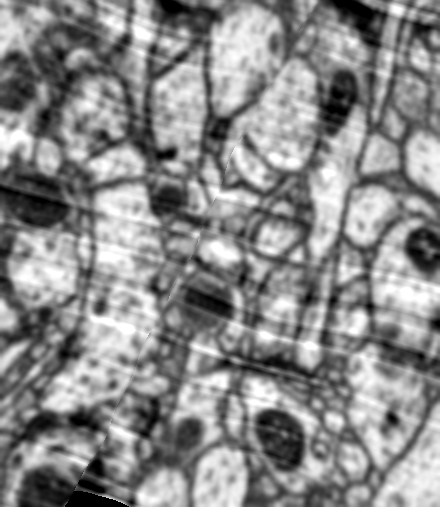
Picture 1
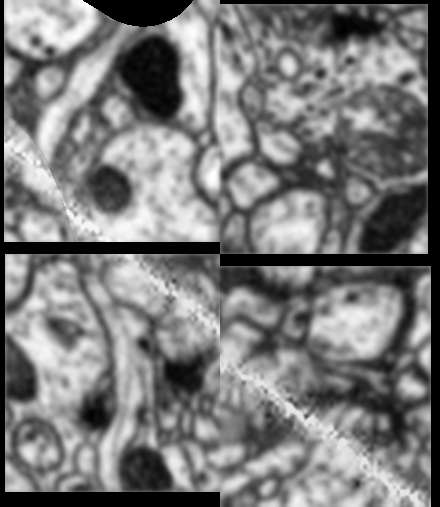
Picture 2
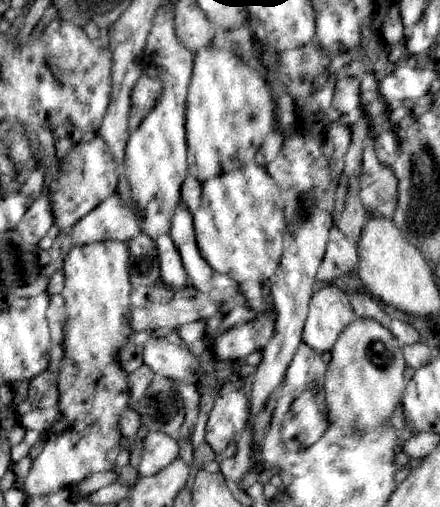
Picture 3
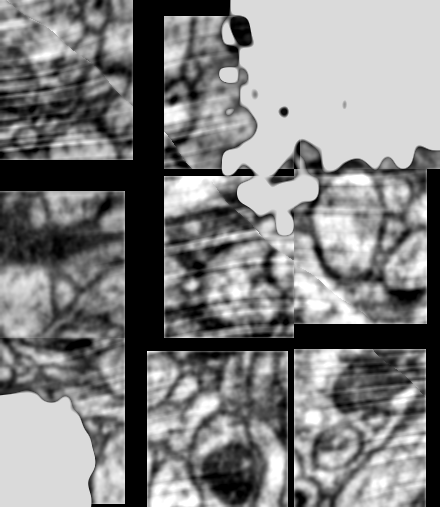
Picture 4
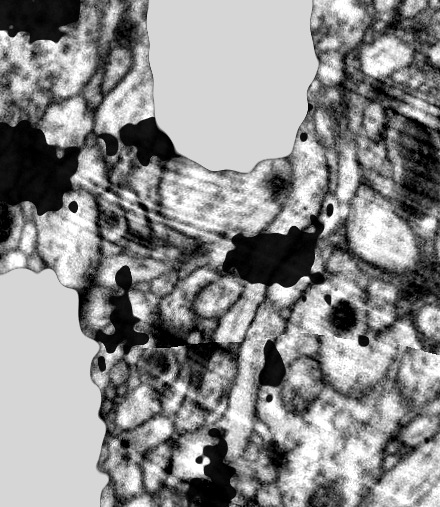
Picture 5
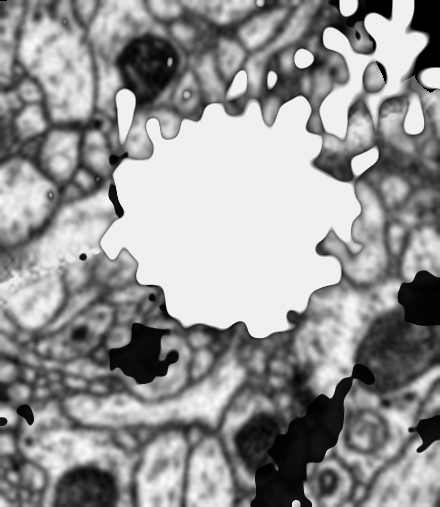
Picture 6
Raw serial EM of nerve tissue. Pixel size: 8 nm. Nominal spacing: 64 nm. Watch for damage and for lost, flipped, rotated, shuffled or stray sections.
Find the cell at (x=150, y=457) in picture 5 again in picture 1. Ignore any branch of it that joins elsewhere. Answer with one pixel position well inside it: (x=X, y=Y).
(x=235, y=409)

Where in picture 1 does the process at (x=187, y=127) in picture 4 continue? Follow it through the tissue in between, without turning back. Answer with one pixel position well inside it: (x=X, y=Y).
(x=252, y=170)

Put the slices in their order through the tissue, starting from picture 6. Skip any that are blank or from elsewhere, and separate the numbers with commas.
6, 4, 2, 5, 3, 1

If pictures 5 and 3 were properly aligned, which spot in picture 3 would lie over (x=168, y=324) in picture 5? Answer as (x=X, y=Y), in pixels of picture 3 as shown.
(x=199, y=366)

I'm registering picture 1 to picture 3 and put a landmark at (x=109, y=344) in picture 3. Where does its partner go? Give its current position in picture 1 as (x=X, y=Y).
(x=137, y=270)

